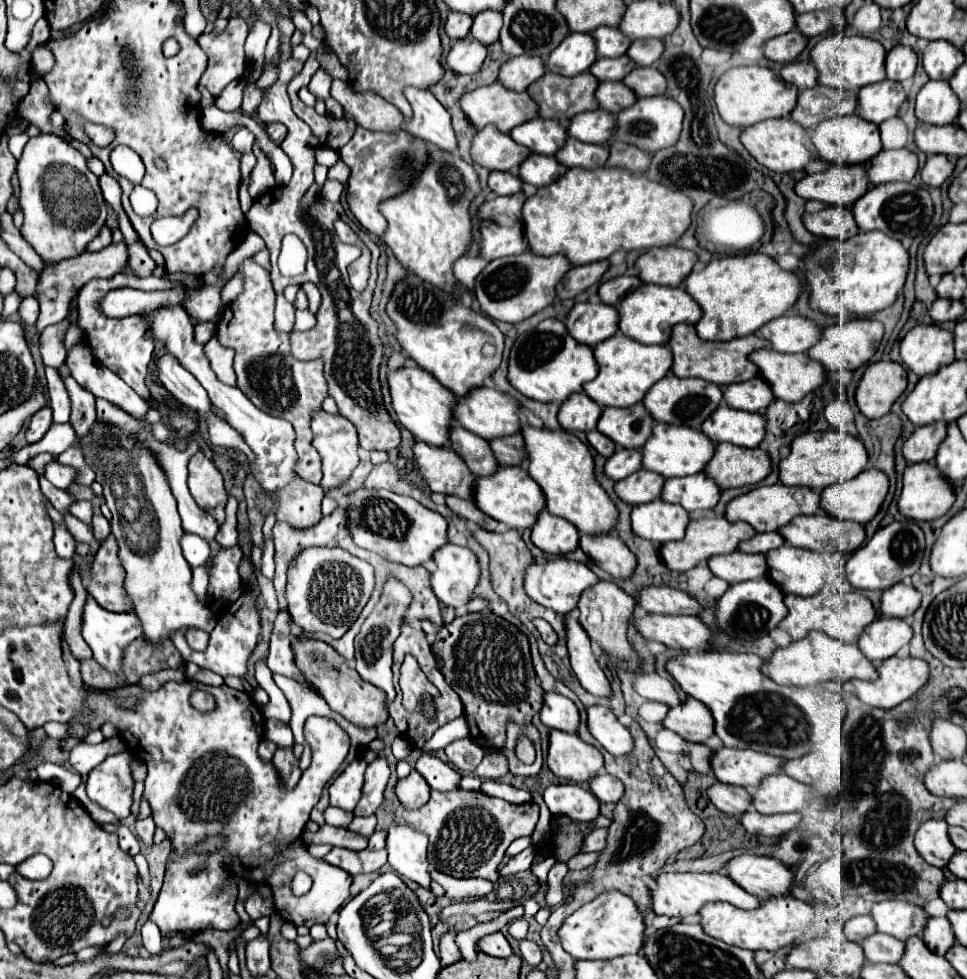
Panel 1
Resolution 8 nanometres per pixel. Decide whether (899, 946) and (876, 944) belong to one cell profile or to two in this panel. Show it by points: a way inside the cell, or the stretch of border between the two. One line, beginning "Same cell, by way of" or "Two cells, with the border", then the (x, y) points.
Same cell, by way of (886, 942)

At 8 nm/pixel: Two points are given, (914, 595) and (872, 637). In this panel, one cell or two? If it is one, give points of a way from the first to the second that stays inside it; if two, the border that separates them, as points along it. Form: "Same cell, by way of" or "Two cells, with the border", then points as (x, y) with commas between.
Two cells, with the border (881, 600), (881, 613), (883, 613), (883, 615), (891, 615), (891, 617), (901, 617), (901, 619), (909, 617)

